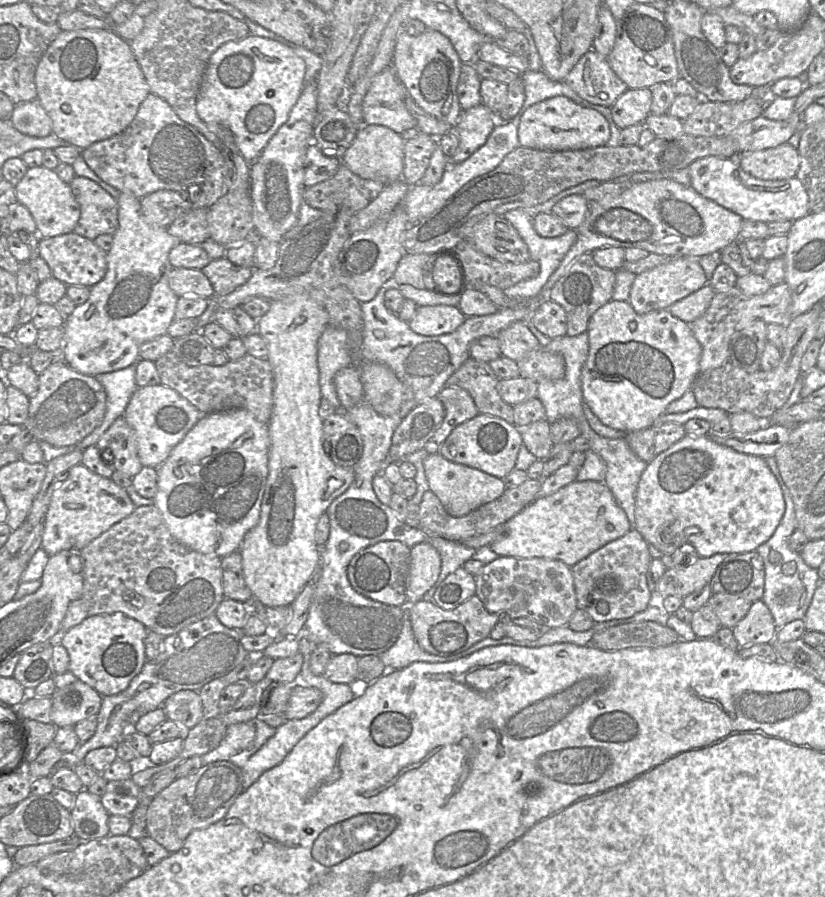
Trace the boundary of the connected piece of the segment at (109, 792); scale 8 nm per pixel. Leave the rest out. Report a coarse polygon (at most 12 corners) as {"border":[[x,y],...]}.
{"border":[[132,780],[108,781],[101,802],[110,815],[131,816],[140,803]]}

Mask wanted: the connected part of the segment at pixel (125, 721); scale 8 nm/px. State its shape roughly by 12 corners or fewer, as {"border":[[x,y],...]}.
{"border":[[215,614],[166,636],[129,686],[104,696],[94,735],[58,766],[114,746],[131,715],[199,691],[248,655]]}

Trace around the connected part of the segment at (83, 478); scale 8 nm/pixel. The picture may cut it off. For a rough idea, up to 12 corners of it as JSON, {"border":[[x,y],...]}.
{"border":[[80,463],[52,494],[41,548],[81,550],[135,508]]}

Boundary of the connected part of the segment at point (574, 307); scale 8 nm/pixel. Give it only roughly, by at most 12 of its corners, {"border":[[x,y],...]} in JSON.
{"border":[[578,257],[550,298],[567,314],[568,336],[588,330],[612,300],[616,271]]}

